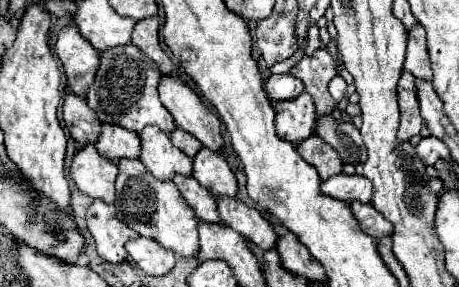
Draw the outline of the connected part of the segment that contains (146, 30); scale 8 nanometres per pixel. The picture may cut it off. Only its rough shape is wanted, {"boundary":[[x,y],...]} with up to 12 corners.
{"boundary":[[158,17],[140,19],[132,43],[166,75],[172,61],[160,47]]}

